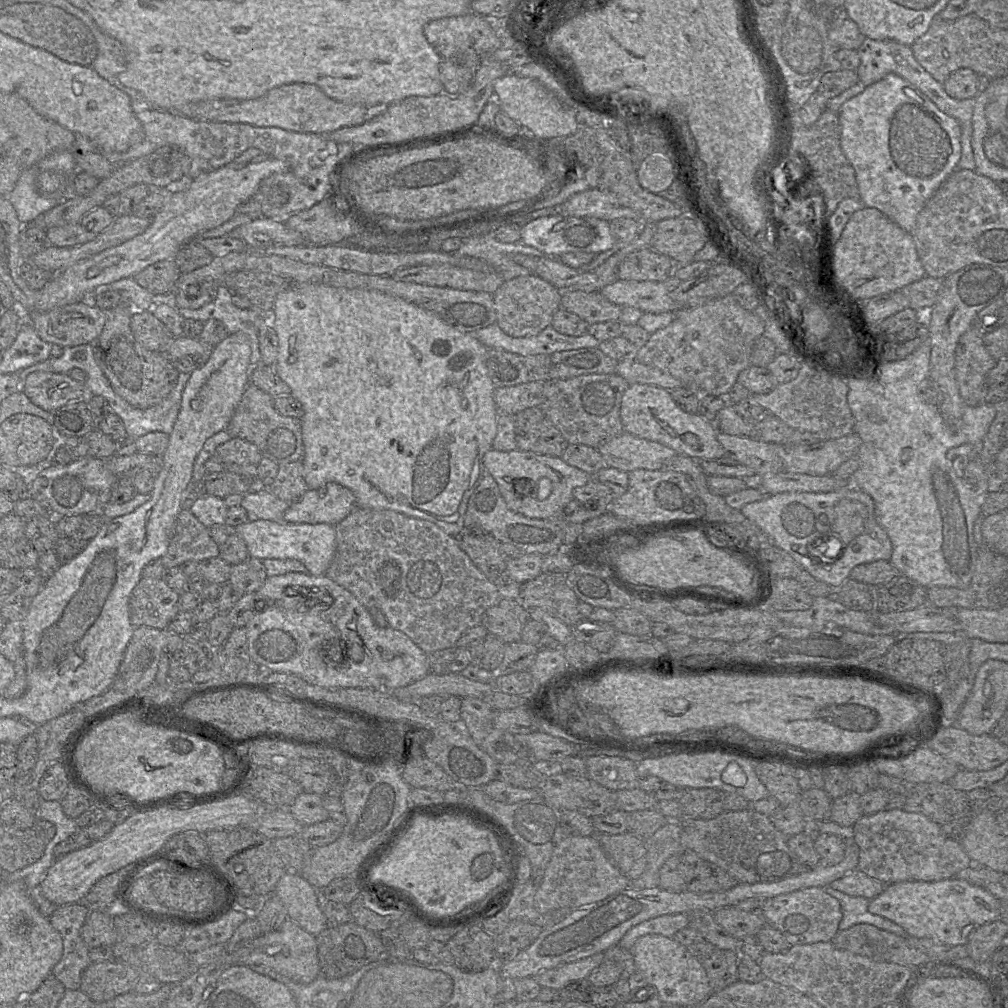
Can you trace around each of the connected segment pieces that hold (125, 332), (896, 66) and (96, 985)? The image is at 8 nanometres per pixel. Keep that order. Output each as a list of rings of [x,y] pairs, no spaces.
[[[129,304],[104,311],[107,315],[105,325],[93,342],[97,365],[114,391],[131,406],[147,409],[161,403],[175,387],[180,373],[164,354],[147,350],[135,340],[131,329],[134,309]]]
[[[866,37],[857,51],[860,57],[860,65],[856,69],[858,82],[838,96],[828,100],[826,109],[832,112],[839,112],[843,103],[847,100],[860,94],[866,87],[881,80],[887,74],[894,73],[911,83],[926,95],[941,111],[958,121],[961,128],[961,157],[956,165],[956,170],[975,170],[971,139],[973,134],[973,112],[976,97],[968,99],[956,99],[951,97],[946,92],[944,85],[937,81],[919,64],[914,57],[911,46],[898,43],[894,40],[874,40]]]
[[[90,963],[81,976],[80,990],[94,1003],[108,1001],[133,990],[140,973],[125,963]]]

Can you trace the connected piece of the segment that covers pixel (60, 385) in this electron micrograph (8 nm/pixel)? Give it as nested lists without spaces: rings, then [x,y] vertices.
[[[35,371],[28,374],[24,381],[21,380],[21,390],[32,403],[50,412],[54,412],[71,401],[87,399],[88,396],[85,383],[74,380],[68,374],[45,371]]]

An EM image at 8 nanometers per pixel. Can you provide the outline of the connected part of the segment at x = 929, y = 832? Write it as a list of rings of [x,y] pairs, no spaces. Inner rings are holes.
[[[893,809],[864,815],[853,825],[853,830],[853,842],[859,847],[857,869],[885,885],[950,879],[976,865],[960,842],[947,837],[936,822],[920,813]]]

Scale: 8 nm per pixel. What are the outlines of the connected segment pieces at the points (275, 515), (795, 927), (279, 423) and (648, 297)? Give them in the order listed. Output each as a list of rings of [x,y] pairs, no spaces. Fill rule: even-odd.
[[[257,486],[243,495],[240,504],[247,511],[248,521],[269,520],[277,523],[286,523],[283,515],[289,505],[289,502],[279,499],[262,486]]]
[[[808,887],[773,898],[766,899],[763,904],[762,916],[767,925],[779,930],[791,945],[831,942],[842,919],[842,910],[837,899],[829,895],[824,887]]]
[[[251,383],[246,387],[226,431],[231,438],[241,438],[254,444],[263,457],[274,461],[279,466],[302,461],[304,446],[301,420],[280,414],[274,407],[274,398]]]
[[[617,279],[600,293],[619,306],[632,306],[643,313],[676,312],[677,304],[663,282]]]

